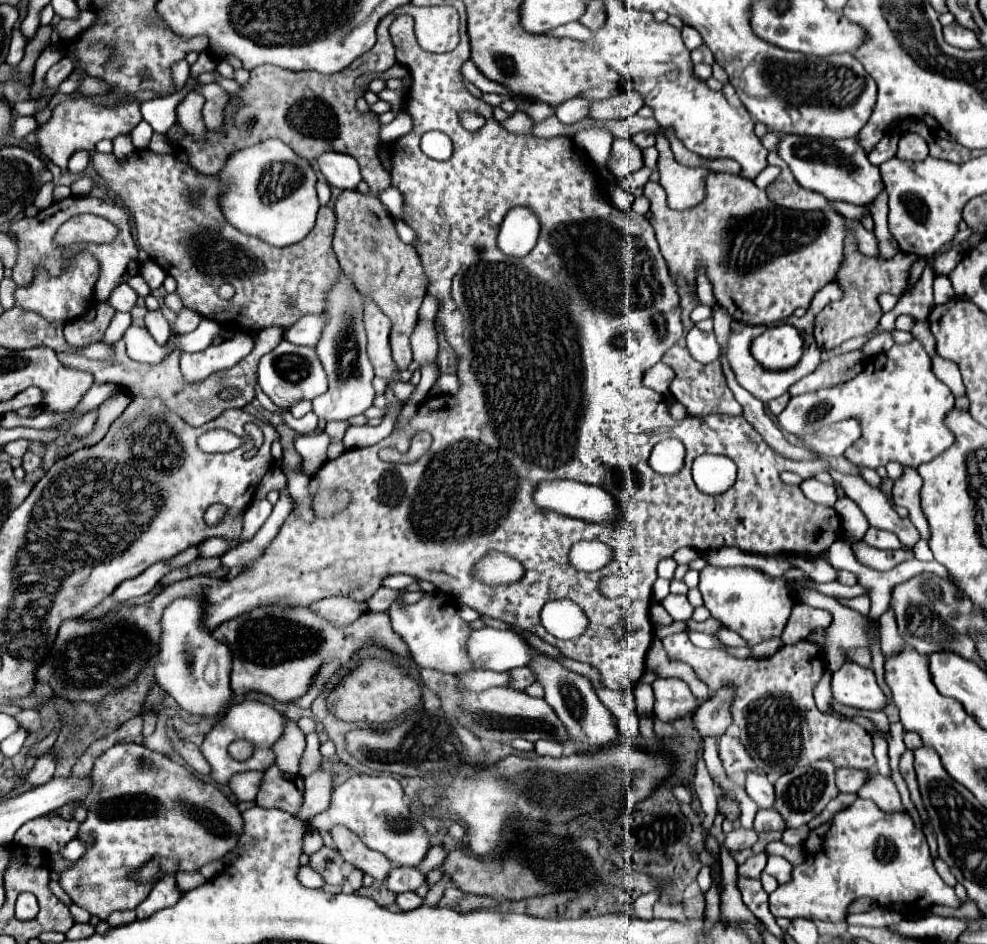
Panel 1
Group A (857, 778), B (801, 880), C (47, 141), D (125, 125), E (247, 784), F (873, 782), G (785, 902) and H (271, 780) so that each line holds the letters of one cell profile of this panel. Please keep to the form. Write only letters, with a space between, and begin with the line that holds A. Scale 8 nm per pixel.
A
B G
C D
E
F
H

